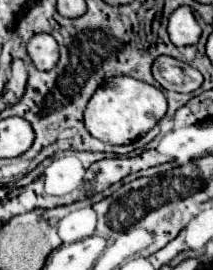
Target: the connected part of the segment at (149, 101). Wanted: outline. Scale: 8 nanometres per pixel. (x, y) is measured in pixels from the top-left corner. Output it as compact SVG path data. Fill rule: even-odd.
M117 75L97 87L93 97L89 99L85 109L85 127L93 137L103 143L127 145L133 143L137 137L143 137L151 127L155 127L157 121L165 115L165 111L167 99L161 89L129 75Z

